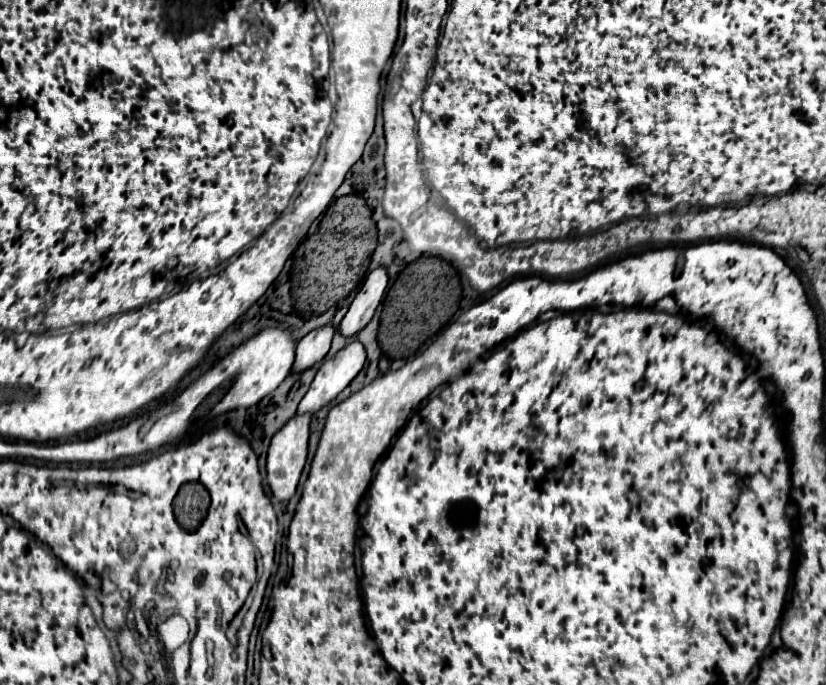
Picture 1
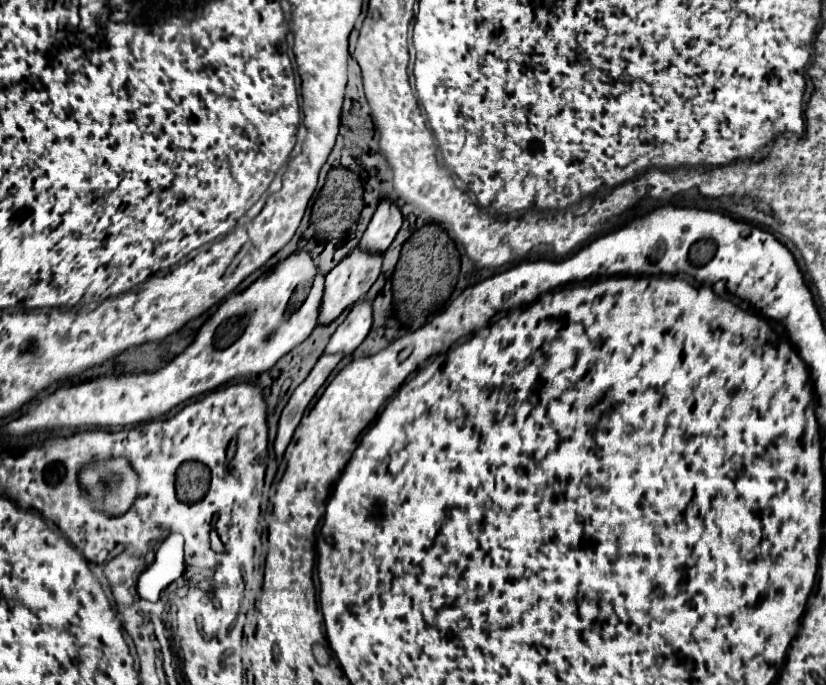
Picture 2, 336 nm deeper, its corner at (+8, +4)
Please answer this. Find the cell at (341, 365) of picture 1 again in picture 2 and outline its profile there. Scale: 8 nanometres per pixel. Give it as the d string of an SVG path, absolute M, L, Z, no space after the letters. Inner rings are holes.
M360 300L352 306L346 320L332 334L324 354L352 354L368 336L372 326L372 308L366 300Z

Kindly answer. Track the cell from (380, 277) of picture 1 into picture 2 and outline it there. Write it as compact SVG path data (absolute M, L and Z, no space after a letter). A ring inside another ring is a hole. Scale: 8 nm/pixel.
M382 200L360 240L360 248L364 252L384 254L392 244L392 240L396 238L400 226L402 226L402 212L392 202Z

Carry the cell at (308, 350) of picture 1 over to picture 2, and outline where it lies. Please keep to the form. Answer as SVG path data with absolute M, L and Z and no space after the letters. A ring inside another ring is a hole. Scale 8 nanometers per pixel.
M354 248L336 268L332 268L326 274L326 286L324 286L324 300L320 304L320 324L330 324L336 320L346 308L354 306L376 282L382 268L382 256L380 254L368 254L360 248Z

